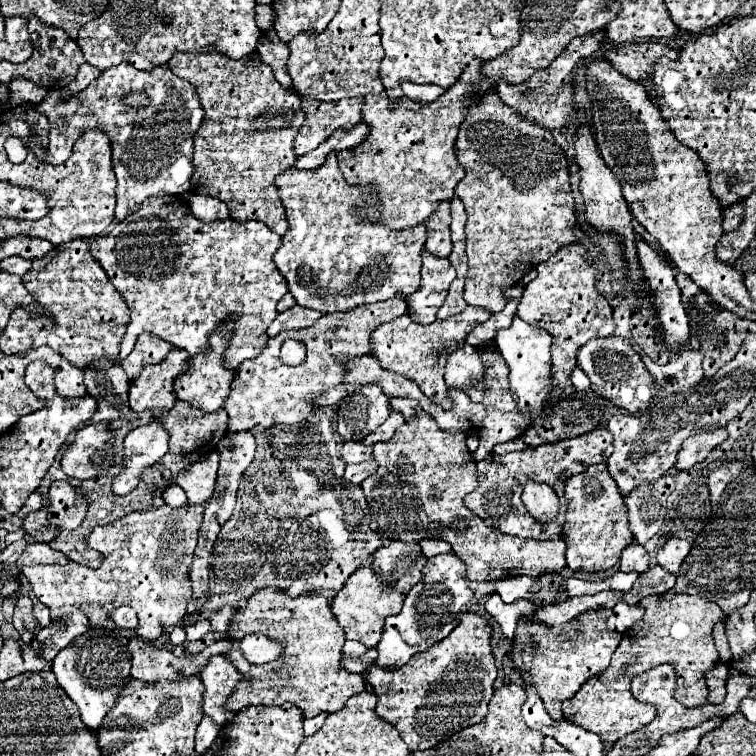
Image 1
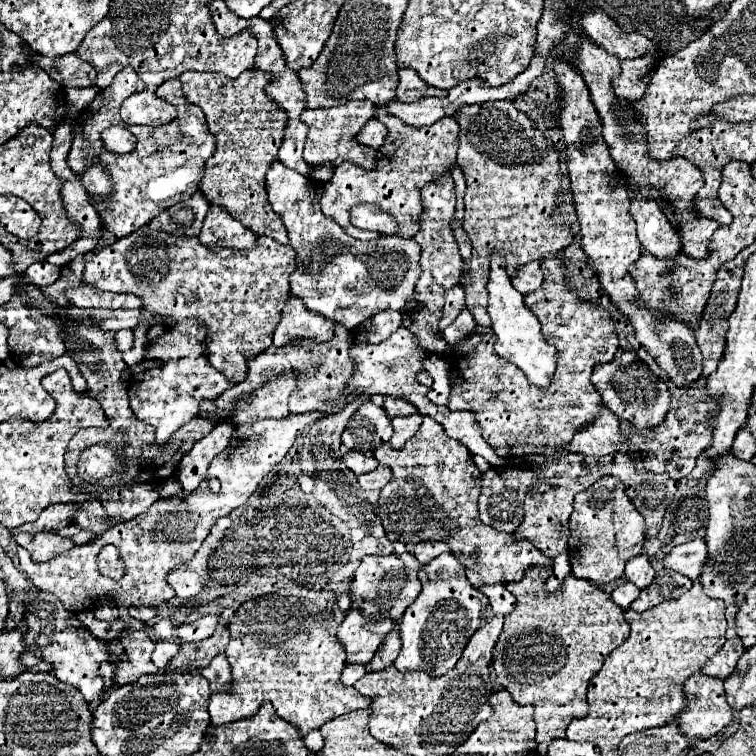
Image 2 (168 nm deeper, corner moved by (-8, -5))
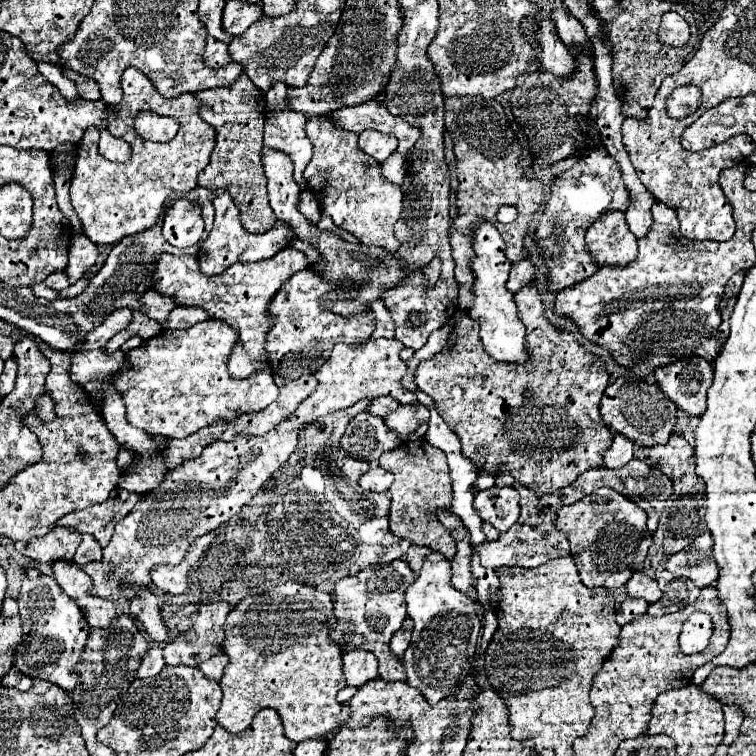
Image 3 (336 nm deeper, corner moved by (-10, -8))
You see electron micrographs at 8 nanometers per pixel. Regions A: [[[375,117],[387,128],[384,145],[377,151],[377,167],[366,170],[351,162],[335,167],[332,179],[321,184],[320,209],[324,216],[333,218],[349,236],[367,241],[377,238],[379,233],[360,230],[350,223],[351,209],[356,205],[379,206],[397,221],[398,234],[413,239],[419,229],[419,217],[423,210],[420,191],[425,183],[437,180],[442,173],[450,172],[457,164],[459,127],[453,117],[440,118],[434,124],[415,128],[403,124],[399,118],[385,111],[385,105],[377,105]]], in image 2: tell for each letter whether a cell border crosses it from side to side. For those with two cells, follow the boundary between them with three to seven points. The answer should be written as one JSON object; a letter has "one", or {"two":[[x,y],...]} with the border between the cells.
{"A":"one"}

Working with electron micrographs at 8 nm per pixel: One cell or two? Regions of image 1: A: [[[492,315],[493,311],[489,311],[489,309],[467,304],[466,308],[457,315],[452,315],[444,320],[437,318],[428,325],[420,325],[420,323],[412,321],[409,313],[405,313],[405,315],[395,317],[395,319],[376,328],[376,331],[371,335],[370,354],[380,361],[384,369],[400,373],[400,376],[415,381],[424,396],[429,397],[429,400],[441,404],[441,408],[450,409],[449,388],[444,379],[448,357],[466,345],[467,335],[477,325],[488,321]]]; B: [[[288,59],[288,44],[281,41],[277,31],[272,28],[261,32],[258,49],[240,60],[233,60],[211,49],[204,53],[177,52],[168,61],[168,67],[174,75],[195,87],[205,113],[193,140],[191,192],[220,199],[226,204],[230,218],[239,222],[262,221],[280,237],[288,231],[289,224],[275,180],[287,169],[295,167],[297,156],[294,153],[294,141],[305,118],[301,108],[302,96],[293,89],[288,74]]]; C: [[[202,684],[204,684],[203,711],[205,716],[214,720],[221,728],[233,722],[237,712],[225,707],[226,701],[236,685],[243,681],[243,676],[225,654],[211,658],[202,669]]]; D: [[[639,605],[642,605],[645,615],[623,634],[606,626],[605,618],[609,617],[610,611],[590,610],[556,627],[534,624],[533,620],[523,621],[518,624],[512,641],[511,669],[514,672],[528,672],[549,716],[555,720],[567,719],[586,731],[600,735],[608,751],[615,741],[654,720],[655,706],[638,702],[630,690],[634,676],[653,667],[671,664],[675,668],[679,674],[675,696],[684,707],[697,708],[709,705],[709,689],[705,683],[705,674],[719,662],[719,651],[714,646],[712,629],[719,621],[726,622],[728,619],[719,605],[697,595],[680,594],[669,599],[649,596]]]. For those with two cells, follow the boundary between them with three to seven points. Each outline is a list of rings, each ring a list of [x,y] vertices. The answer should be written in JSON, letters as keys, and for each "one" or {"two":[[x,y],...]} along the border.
{"A":"one","B":{"two":[[257,50],[259,58],[271,69],[274,77],[284,87],[291,87]]},"C":"one","D":{"two":[[622,634],[613,651],[609,665],[604,670],[594,674],[561,705],[563,718]]}}

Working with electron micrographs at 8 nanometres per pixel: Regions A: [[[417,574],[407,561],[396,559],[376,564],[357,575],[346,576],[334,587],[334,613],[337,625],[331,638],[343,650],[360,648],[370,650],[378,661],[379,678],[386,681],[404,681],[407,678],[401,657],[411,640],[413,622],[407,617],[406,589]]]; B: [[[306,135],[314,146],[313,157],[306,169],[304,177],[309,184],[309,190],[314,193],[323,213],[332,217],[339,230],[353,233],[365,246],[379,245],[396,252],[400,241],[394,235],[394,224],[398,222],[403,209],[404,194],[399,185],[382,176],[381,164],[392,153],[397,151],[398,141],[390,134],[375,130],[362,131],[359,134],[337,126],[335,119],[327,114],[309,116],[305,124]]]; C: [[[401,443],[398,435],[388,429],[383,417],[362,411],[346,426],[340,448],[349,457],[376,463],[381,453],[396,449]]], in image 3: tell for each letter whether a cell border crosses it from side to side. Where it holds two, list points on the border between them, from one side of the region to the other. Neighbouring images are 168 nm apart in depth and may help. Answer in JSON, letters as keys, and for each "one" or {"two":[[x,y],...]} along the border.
{"A":{"two":[[407,618],[391,635],[388,642],[389,649],[400,658]]},"B":{"two":[[359,134],[357,146],[380,164]]},"C":"one"}

